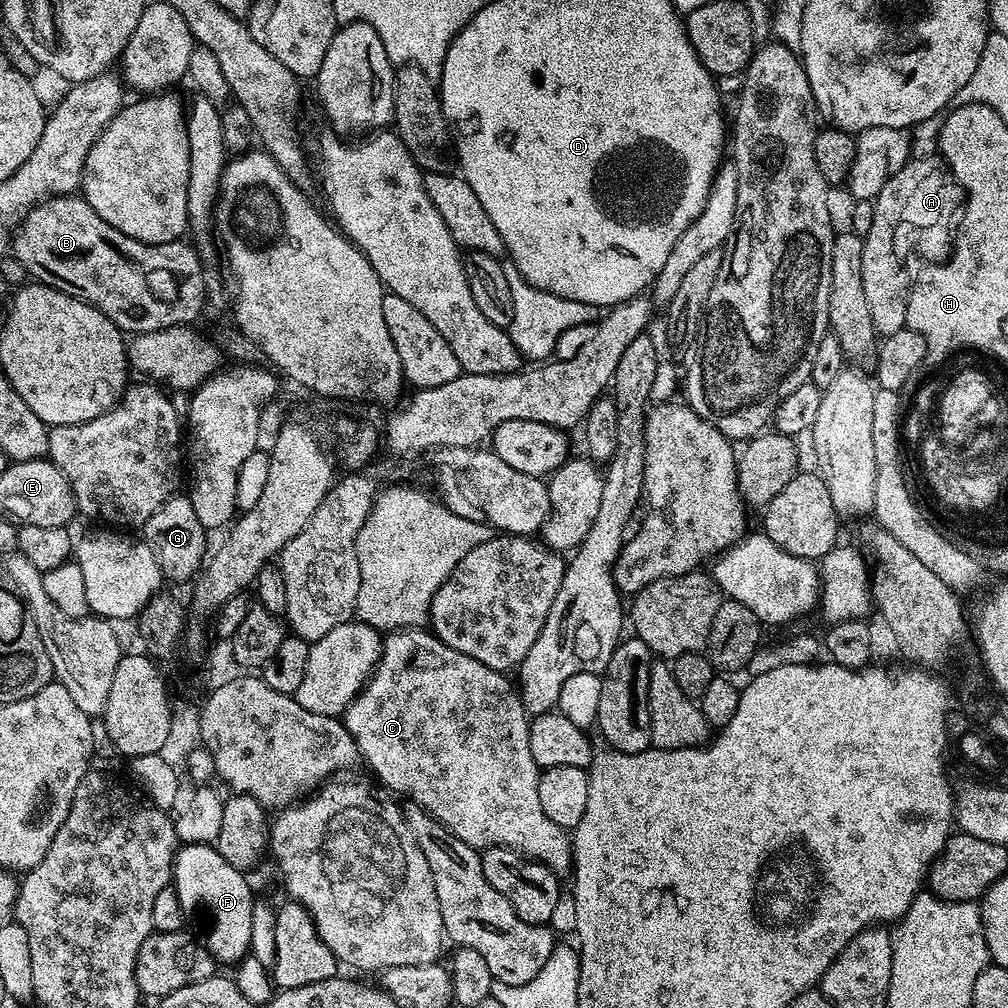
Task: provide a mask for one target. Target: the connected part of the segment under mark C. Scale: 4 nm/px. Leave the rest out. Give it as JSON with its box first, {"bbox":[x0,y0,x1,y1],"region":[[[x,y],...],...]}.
{"bbox":[342,628,574,878],"region":[[[401,628],[392,630],[383,637],[380,650],[380,661],[372,669],[372,677],[364,684],[360,691],[348,703],[342,713],[344,728],[350,732],[350,738],[360,751],[361,761],[376,771],[375,779],[389,793],[397,797],[405,796],[417,808],[423,808],[432,819],[437,820],[444,828],[454,833],[459,840],[466,842],[471,848],[483,850],[486,848],[510,848],[530,860],[544,864],[558,878],[564,878],[571,873],[574,865],[572,862],[572,841],[569,833],[559,828],[546,814],[542,814],[542,802],[538,802],[538,782],[541,769],[530,758],[530,740],[528,738],[529,713],[525,712],[524,704],[520,701],[520,694],[515,683],[508,681],[509,677],[498,670],[490,670],[490,666],[482,666],[482,662],[474,662],[474,658],[466,658],[466,654],[458,654],[458,650],[450,650],[431,631],[419,628]]]}

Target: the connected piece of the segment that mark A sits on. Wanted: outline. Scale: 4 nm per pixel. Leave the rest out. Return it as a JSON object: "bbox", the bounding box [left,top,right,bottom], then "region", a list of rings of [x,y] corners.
{"bbox":[862,158,965,337],"region":[[[940,158],[909,159],[908,163],[902,166],[902,170],[898,170],[898,174],[894,174],[888,179],[886,186],[882,186],[882,190],[874,201],[874,226],[870,226],[870,234],[864,236],[864,249],[862,250],[862,286],[866,289],[866,302],[870,305],[870,318],[874,318],[874,326],[881,337],[889,336],[898,330],[902,330],[908,322],[908,293],[912,287],[913,277],[911,275],[908,276],[908,264],[900,257],[900,248],[908,256],[921,256],[924,262],[943,262],[947,260],[951,256],[954,247],[953,224],[957,219],[958,213],[961,211],[965,199],[964,187],[957,182],[954,174],[948,169],[948,165]]]}

